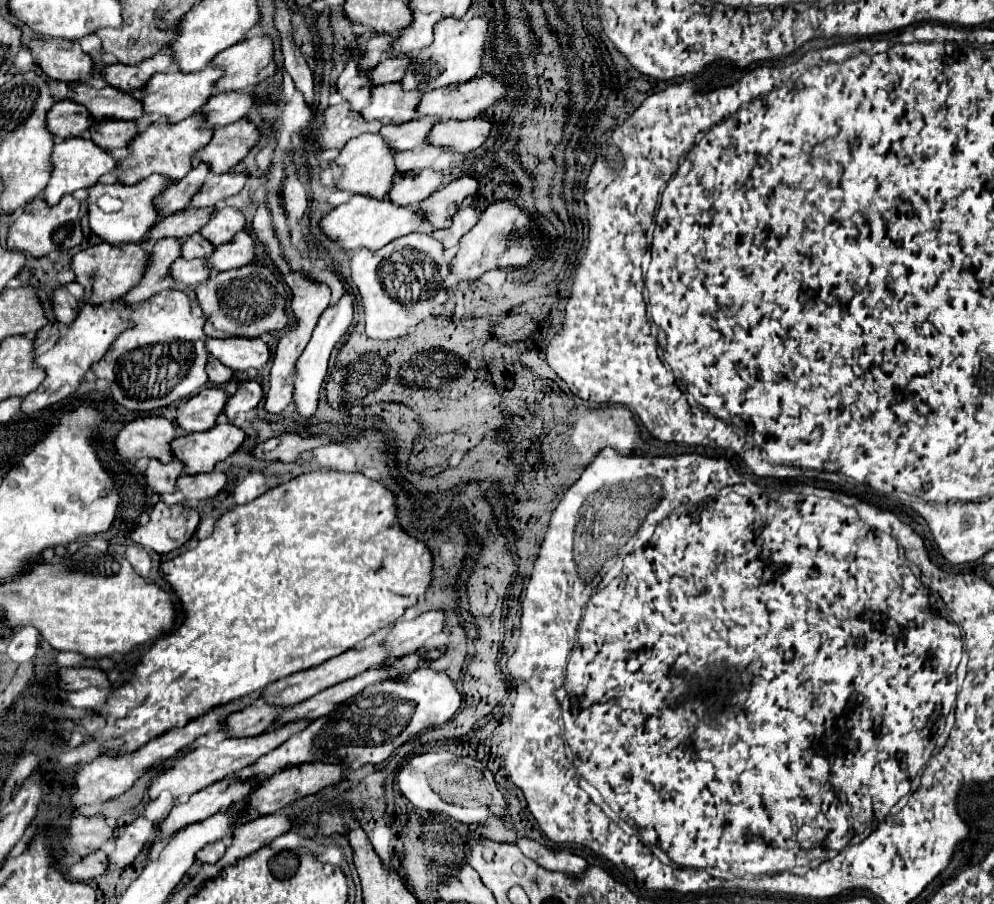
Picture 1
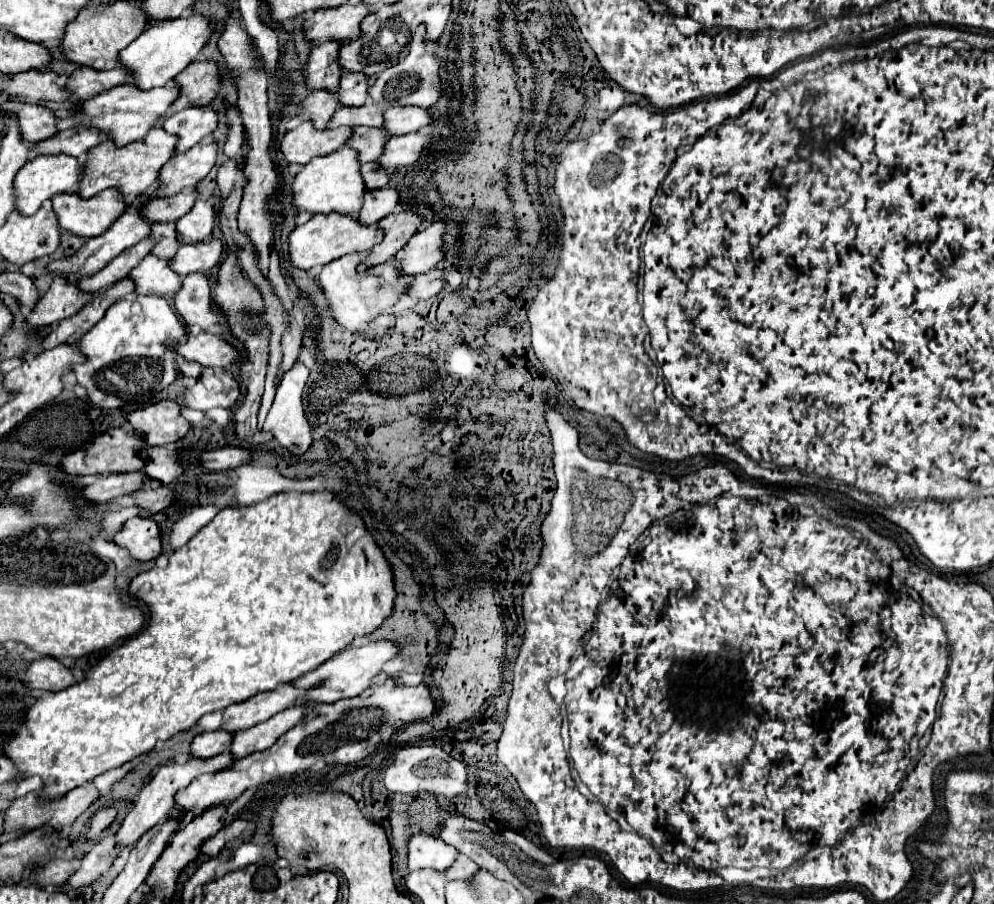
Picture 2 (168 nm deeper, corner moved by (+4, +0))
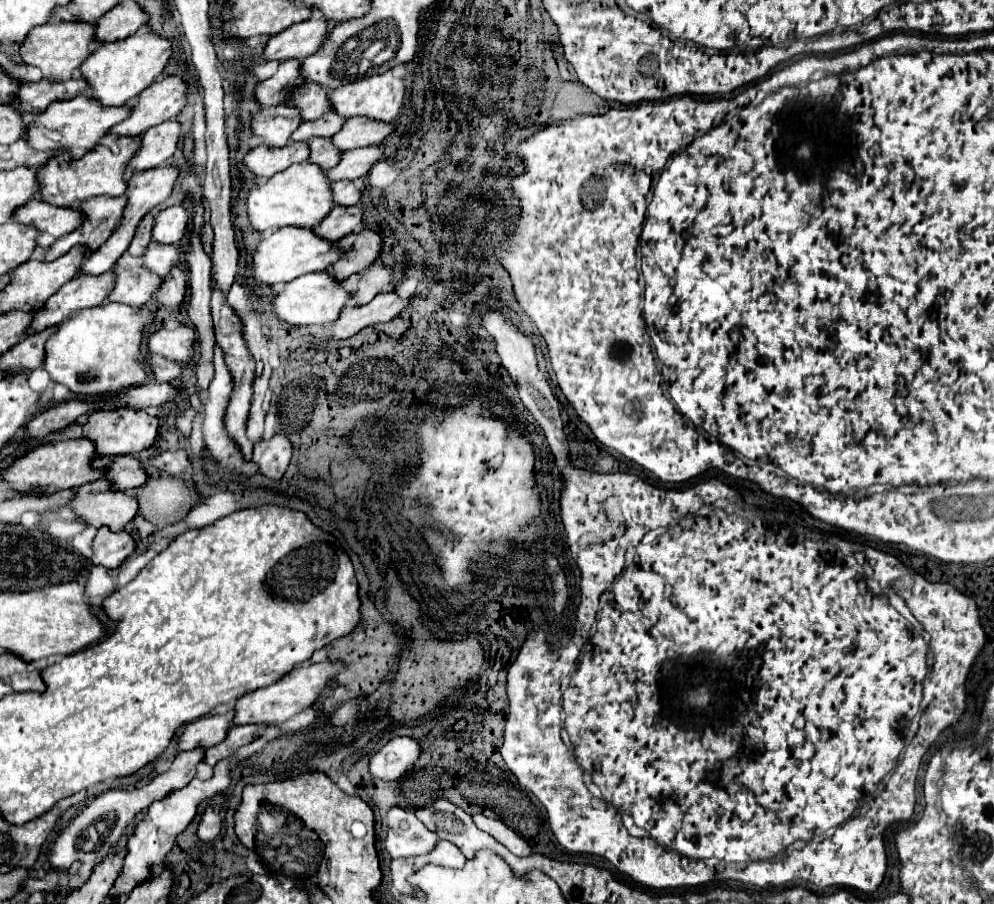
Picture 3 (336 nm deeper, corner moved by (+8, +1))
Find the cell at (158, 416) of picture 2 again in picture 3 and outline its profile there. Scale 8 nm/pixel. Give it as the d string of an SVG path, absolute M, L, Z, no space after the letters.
M132 407L96 411L82 425L84 437L88 437L96 443L98 455L126 455L126 453L138 455L140 451L148 449L154 443L154 439L158 435L158 427L160 427L158 417L150 417L144 409L132 409Z

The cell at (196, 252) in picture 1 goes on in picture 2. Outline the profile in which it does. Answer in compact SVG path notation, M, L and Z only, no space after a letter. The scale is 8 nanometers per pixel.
M154 222L150 226L150 236L156 240L150 254L158 258L168 260L168 256L172 256L172 252L176 252L176 248L180 246L180 242L176 240L174 222Z

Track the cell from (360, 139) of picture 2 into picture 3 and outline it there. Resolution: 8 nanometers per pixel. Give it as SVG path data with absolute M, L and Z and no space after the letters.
M312 137L308 139L310 145L310 161L318 163L324 169L332 169L336 167L336 163L340 163L340 151L336 151L336 147L332 147L332 139L324 139L324 137Z

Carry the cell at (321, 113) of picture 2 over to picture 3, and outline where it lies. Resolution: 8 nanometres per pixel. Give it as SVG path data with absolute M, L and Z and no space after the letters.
M276 105L262 109L252 119L252 131L264 137L266 145L284 147L290 141L292 131L300 127L300 109L292 105Z

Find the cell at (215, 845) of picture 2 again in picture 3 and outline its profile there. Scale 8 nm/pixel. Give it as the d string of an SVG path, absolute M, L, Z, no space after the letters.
M206 809L202 821L200 821L200 827L198 827L198 837L200 841L204 843L210 843L214 841L216 837L220 837L220 829L222 829L222 819L220 815L216 815L212 809Z

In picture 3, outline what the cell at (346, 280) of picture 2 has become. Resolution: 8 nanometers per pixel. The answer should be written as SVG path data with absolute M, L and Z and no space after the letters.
M316 271L294 279L284 285L284 289L274 297L274 317L290 325L330 325L340 317L342 307L352 301L352 291L344 287L344 281L338 281L332 271Z

